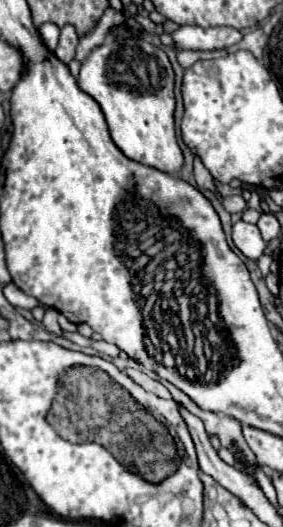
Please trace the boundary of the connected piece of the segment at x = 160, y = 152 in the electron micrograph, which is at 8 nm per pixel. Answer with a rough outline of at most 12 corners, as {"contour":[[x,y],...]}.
{"contour":[[143,38],[107,40],[77,84],[131,160],[179,172],[175,74]]}

